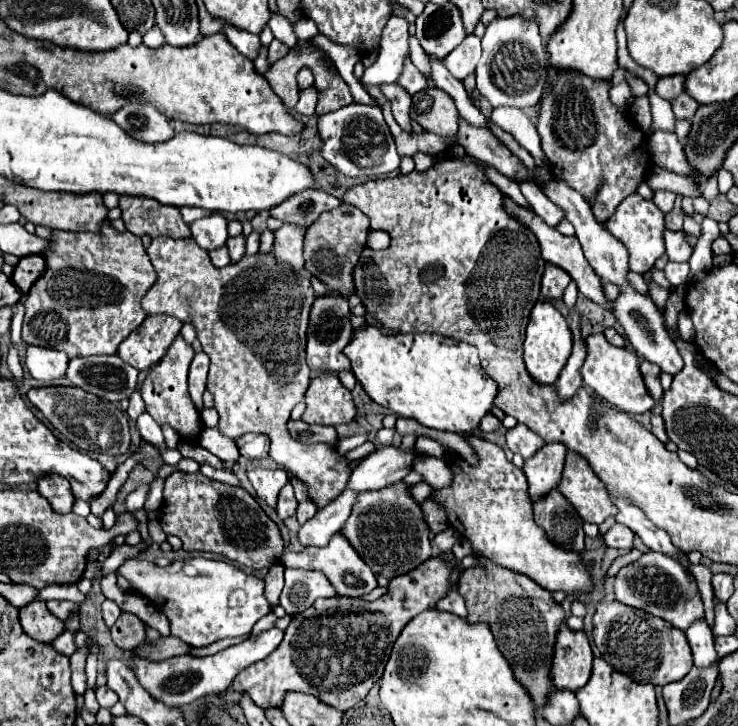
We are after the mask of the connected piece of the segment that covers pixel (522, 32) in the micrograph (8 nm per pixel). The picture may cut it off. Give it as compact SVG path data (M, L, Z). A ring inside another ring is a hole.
M522 16L494 18L486 26L482 38L482 58L476 66L478 92L492 104L492 108L534 108L542 98L546 78L546 54L538 34L538 24L534 20L524 20Z

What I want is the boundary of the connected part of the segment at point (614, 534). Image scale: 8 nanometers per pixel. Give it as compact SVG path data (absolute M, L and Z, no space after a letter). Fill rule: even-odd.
M614 524L606 534L604 534L604 542L610 548L624 548L624 550L632 550L634 546L634 532L630 528L624 528L622 524Z

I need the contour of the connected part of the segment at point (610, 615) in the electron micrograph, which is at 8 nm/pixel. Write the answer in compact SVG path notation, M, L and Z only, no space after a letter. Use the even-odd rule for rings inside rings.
M616 600L600 602L596 606L594 644L600 656L612 668L640 684L664 686L684 678L688 674L688 668L692 668L692 652L680 628L670 626L666 620L660 620L658 616L620 604Z

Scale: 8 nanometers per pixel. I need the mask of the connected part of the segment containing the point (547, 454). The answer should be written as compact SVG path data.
M546 444L540 448L532 458L524 462L524 474L528 478L528 492L530 500L542 500L550 490L554 490L560 482L562 468L564 468L566 446L564 444Z

